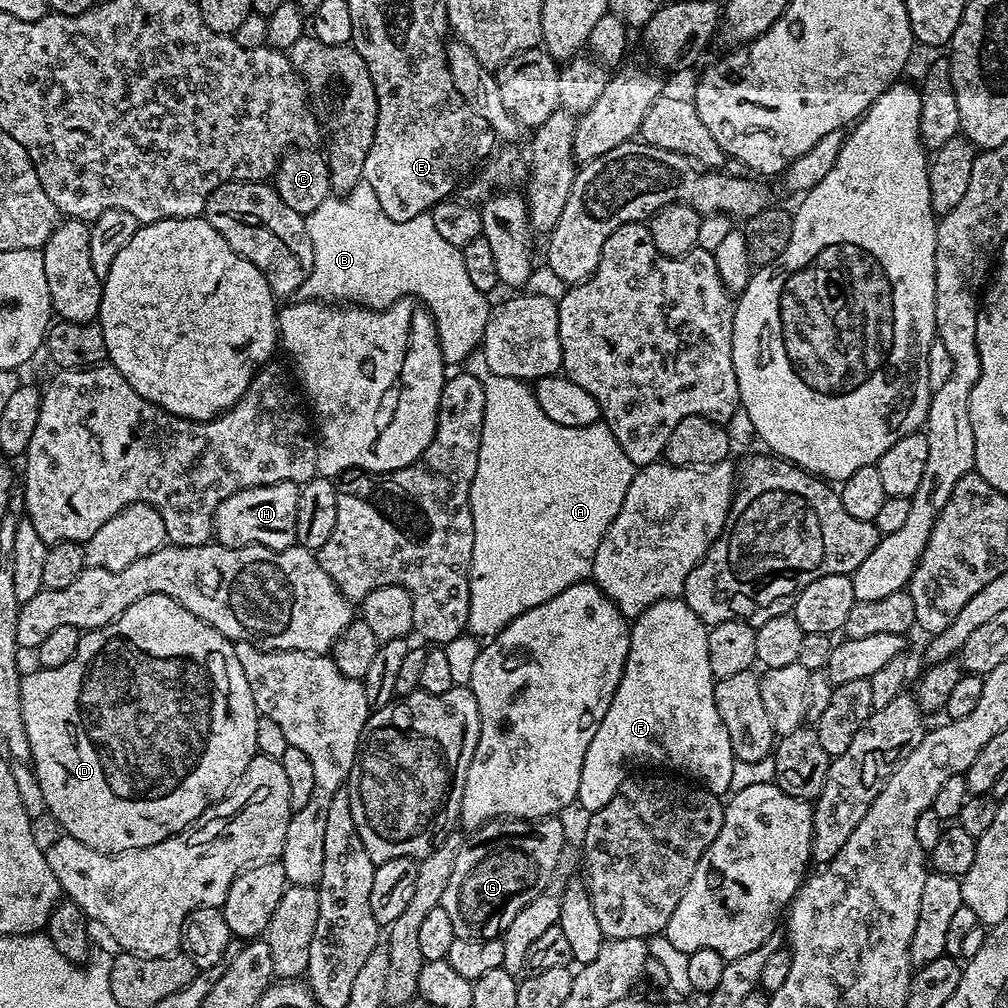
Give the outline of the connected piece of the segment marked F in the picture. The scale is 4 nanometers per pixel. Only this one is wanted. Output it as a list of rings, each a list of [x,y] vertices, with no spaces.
[[[683,598],[674,600],[659,600],[649,606],[648,609],[638,617],[635,617],[630,624],[630,650],[626,654],[626,666],[622,678],[618,682],[618,690],[614,690],[614,702],[610,702],[610,710],[606,710],[606,718],[602,718],[602,726],[598,726],[598,734],[594,734],[589,748],[586,750],[586,758],[582,758],[582,778],[578,778],[578,794],[576,804],[585,808],[585,813],[591,814],[602,810],[610,798],[622,786],[622,782],[633,775],[637,770],[672,770],[677,768],[689,781],[695,782],[699,787],[706,788],[715,796],[723,797],[729,791],[730,778],[733,776],[736,755],[730,750],[730,734],[726,734],[726,726],[722,726],[722,718],[718,718],[718,710],[714,706],[714,686],[716,681],[712,679],[710,670],[710,650],[708,649],[709,625],[701,622],[698,614],[690,610],[690,606]]]

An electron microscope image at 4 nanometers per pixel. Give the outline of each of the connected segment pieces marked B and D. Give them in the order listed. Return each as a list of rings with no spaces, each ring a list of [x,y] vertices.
[[[361,182],[343,195],[330,194],[326,202],[318,206],[318,210],[307,216],[306,223],[310,242],[314,246],[314,266],[310,270],[310,278],[302,282],[299,299],[347,302],[352,306],[382,309],[399,300],[415,298],[436,321],[436,333],[445,365],[463,365],[481,347],[490,311],[489,297],[470,283],[460,249],[450,246],[450,242],[438,234],[432,215],[394,222],[386,218],[382,206],[378,206],[378,198],[374,198],[372,187]]]
[[[150,594],[146,598],[138,598],[138,602],[134,602],[134,606],[130,606],[121,616],[114,618],[106,626],[85,631],[78,642],[78,650],[74,650],[74,658],[70,658],[70,662],[66,662],[66,666],[58,666],[57,668],[37,667],[35,671],[30,673],[29,676],[27,673],[20,681],[20,697],[22,698],[20,709],[22,710],[22,722],[26,722],[26,738],[30,742],[30,754],[32,755],[30,764],[35,771],[36,781],[42,786],[42,798],[46,798],[46,806],[50,816],[53,816],[64,827],[61,829],[67,835],[78,838],[78,842],[82,842],[88,848],[93,848],[99,852],[129,852],[135,848],[149,848],[166,838],[177,836],[183,828],[189,828],[207,808],[212,807],[219,800],[223,800],[231,792],[232,785],[240,779],[240,776],[246,770],[246,766],[250,766],[250,762],[258,754],[256,739],[258,738],[258,722],[261,713],[256,711],[254,694],[250,694],[250,682],[246,682],[246,674],[238,663],[235,643],[227,640],[221,632],[214,630],[206,622],[202,622],[202,618],[194,618],[194,614],[190,614],[190,610],[186,610],[178,602],[174,602],[174,598],[166,598],[166,594]]]

